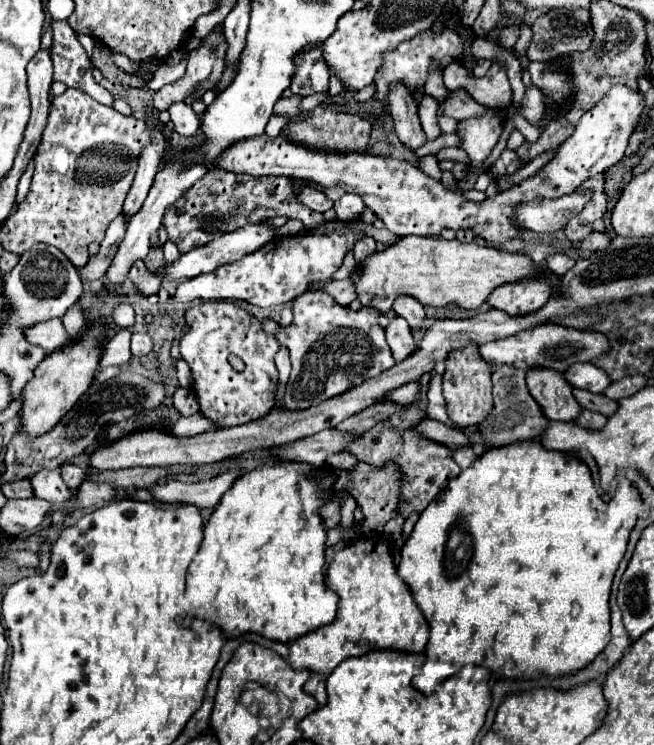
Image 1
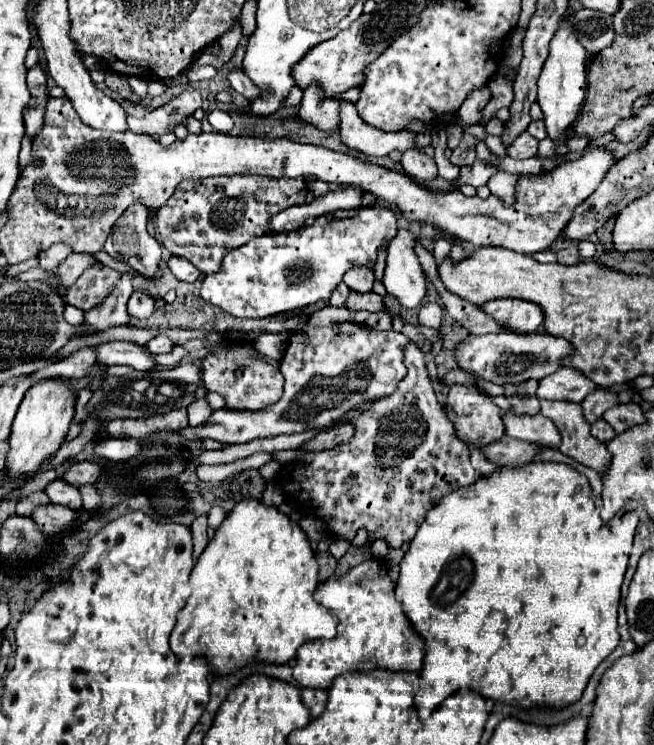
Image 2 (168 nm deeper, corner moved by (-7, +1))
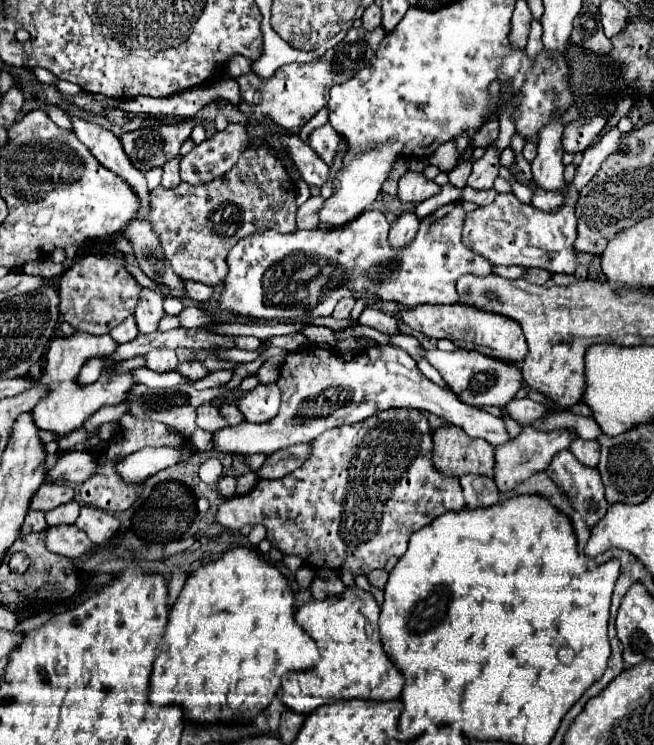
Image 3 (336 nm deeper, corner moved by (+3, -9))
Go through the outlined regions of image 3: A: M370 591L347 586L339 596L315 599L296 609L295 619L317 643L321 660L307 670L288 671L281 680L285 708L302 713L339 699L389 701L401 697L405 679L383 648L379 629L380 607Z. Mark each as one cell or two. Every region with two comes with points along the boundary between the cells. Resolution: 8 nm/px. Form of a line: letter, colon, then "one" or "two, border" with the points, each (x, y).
A: one

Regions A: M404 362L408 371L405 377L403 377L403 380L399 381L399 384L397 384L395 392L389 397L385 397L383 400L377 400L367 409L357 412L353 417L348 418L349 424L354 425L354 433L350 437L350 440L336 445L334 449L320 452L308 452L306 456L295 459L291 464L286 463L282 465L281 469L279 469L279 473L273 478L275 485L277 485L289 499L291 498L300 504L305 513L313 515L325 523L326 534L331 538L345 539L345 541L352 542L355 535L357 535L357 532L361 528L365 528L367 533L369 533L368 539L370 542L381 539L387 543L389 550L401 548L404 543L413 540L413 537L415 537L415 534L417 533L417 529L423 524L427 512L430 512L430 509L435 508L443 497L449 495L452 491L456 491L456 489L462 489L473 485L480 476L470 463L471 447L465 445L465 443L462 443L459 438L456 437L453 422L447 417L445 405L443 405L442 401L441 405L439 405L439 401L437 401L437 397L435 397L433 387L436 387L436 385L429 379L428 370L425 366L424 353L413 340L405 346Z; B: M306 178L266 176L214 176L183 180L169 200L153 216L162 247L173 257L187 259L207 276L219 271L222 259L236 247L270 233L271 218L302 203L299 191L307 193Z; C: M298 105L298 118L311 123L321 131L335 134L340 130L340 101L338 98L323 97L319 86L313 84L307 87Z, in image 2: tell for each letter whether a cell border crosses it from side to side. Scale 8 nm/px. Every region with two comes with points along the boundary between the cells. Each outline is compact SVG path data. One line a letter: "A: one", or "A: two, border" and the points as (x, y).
A: one
B: one
C: one

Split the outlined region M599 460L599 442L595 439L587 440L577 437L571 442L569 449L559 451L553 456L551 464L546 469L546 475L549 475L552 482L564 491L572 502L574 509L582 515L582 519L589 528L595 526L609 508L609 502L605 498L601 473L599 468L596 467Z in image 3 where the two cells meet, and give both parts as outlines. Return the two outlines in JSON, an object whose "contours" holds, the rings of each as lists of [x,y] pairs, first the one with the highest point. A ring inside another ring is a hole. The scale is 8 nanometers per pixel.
{"contours":[[[[577,437],[571,442],[569,450],[572,451],[573,456],[584,465],[594,467],[599,464],[600,445],[595,439],[587,440]]],[[[569,449],[559,451],[553,456],[551,464],[546,469],[546,475],[549,475],[552,482],[564,491],[572,502],[574,509],[582,515],[582,519],[589,528],[595,526],[597,521],[607,512],[609,502],[605,498],[605,488],[599,468],[584,465],[573,456],[573,452]]]]}

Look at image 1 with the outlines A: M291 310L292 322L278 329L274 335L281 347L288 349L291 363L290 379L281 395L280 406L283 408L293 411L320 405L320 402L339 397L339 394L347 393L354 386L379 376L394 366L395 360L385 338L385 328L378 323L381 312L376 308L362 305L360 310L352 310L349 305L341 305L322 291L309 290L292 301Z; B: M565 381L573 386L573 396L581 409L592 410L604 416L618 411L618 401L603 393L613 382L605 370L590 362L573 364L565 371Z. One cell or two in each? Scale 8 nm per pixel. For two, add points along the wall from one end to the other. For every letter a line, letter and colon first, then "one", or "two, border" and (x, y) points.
A: one
B: two, border (573, 389), (583, 388), (602, 393)

